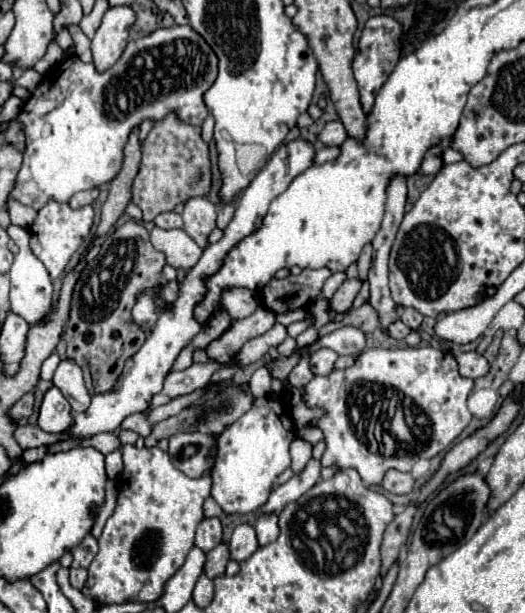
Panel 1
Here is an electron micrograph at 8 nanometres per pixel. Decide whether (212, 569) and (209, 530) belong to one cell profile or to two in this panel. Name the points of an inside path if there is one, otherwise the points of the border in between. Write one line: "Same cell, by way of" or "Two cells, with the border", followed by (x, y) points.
Two cells, with the border (206, 553), (209, 553), (213, 548), (215, 548), (215, 546), (217, 546), (217, 544), (220, 544), (222, 541)

